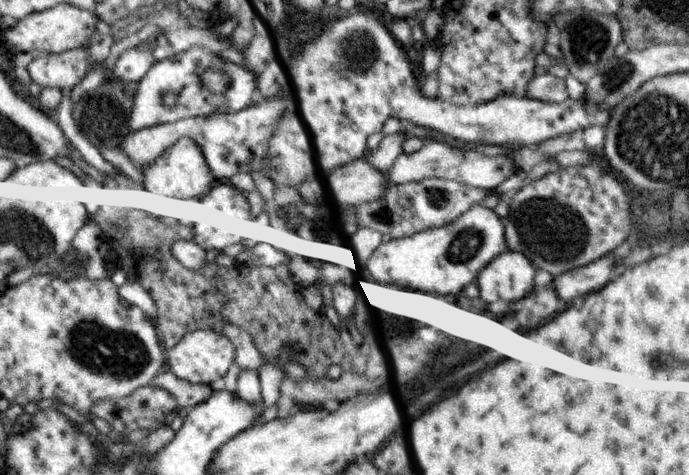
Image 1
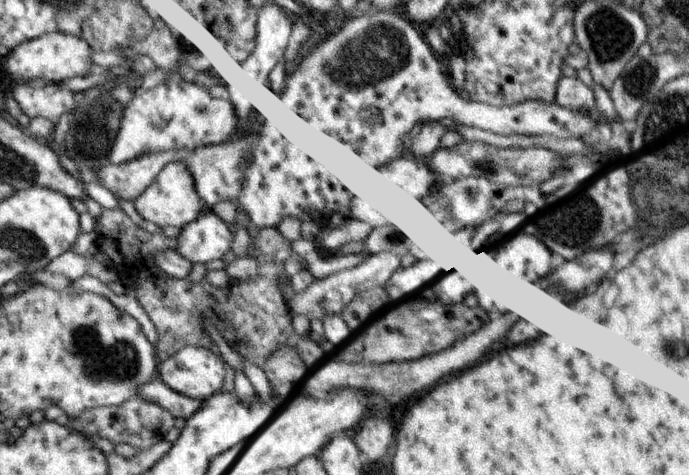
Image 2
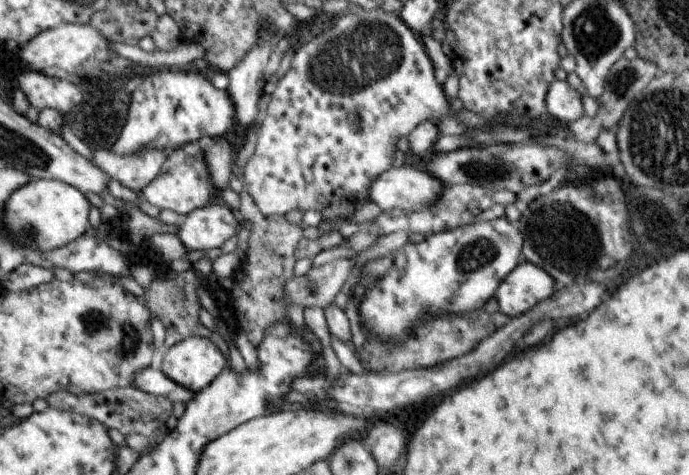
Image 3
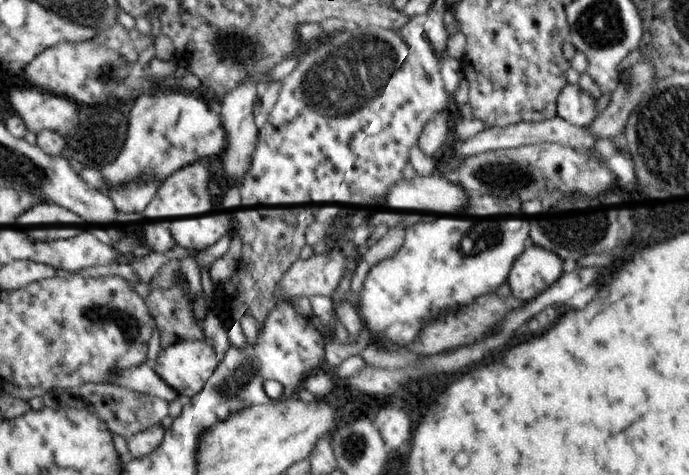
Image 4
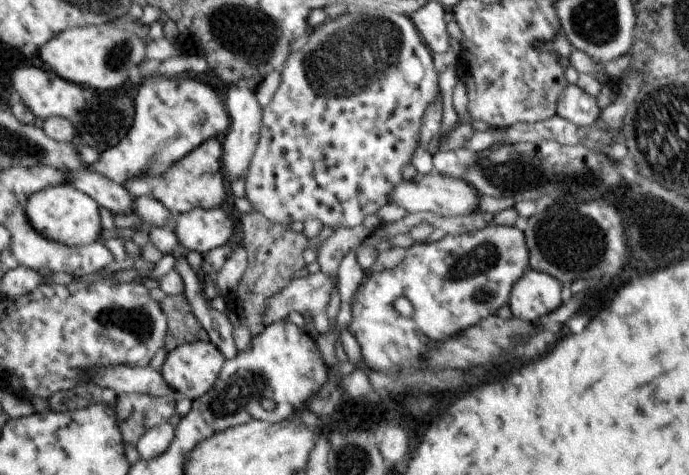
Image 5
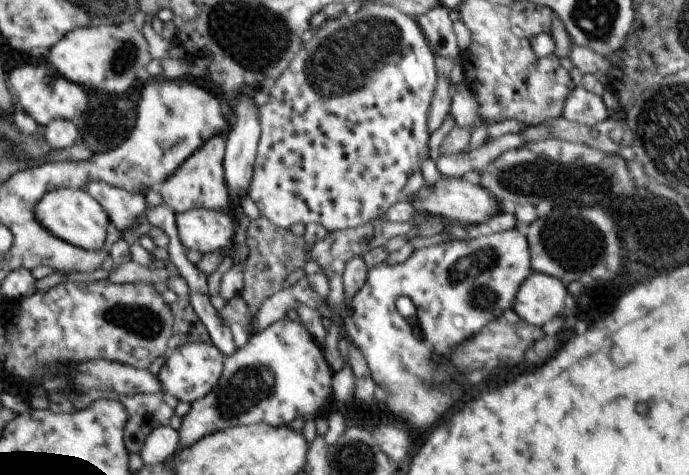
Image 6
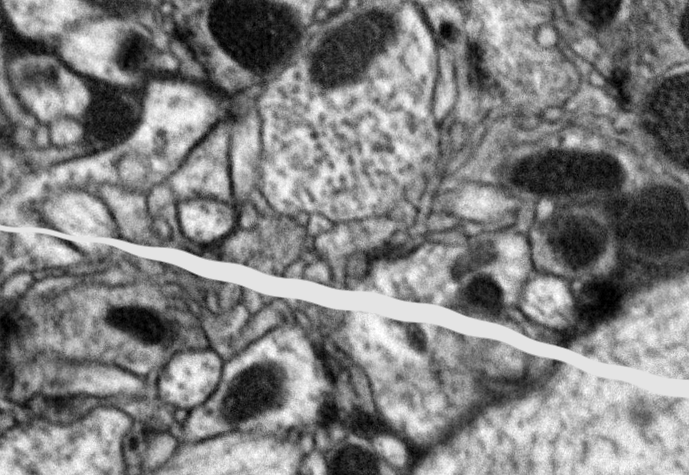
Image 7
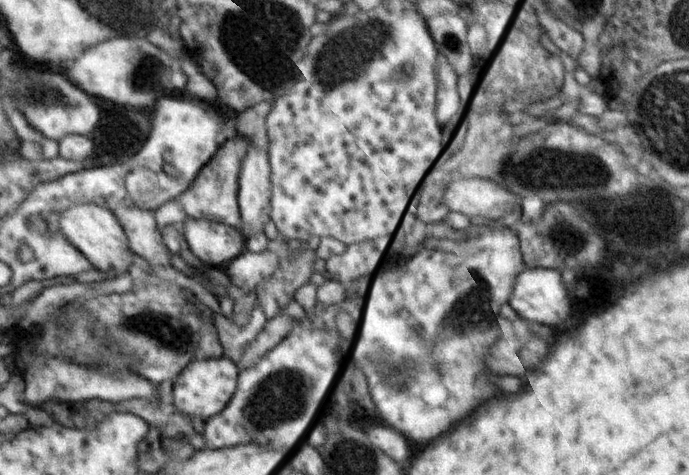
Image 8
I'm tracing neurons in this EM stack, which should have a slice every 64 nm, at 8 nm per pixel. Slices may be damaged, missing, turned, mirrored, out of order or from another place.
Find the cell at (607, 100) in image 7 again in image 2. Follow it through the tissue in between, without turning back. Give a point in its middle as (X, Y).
(575, 95)

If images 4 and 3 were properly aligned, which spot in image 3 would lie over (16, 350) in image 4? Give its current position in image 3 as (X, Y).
(22, 354)

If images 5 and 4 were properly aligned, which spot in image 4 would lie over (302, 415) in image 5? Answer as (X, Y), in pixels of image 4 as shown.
(307, 400)

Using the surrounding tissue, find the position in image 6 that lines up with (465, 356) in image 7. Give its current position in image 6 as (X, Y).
(467, 347)

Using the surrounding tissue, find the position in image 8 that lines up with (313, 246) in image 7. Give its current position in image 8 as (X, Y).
(324, 268)

